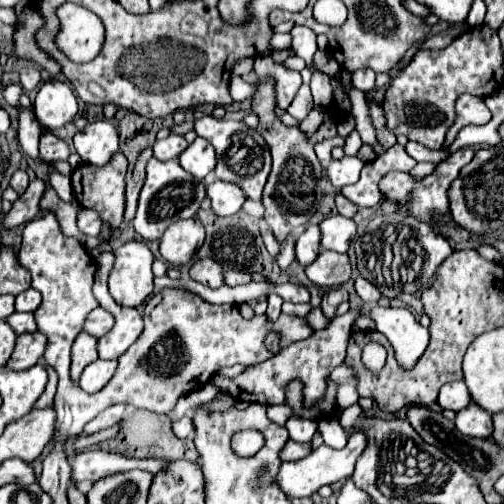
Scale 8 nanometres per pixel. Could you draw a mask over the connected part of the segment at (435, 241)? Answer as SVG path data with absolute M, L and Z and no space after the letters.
M429 232L427 236L423 236L419 240L419 244L421 244L423 252L425 252L425 264L423 264L421 280L423 280L425 286L429 286L431 280L433 280L433 276L435 276L435 272L437 272L437 268L441 266L441 262L447 256L453 254L453 248L451 248L451 244L445 238L437 236L435 232Z

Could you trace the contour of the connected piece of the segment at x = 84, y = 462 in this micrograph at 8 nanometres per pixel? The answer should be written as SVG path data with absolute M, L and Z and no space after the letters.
M87 450L69 456L69 464L73 468L73 482L75 484L85 484L91 486L95 480L109 476L113 472L123 472L123 470L149 470L151 474L163 470L167 466L165 460L137 460L137 458L125 458L119 454L103 452L103 450Z

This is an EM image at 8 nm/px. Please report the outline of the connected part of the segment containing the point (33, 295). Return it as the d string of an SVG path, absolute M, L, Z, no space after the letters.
M27 288L25 292L15 296L15 310L17 312L35 312L41 304L41 294L35 288Z

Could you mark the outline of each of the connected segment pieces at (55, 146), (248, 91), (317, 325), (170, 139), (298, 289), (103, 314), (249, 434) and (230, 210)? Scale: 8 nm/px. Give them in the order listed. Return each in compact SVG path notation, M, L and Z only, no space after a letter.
M43 132L41 144L39 144L39 156L45 162L55 162L55 160L67 160L69 158L69 146L57 138L51 132Z
M231 76L229 86L231 86L231 98L235 102L243 102L243 100L251 98L253 92L255 92L255 84L247 84L241 76Z
M311 308L311 312L305 316L305 320L307 320L307 324L309 324L313 330L321 330L321 328L325 328L325 326L329 324L329 320L325 320L321 308Z
M171 134L167 136L165 140L157 140L155 146L153 146L153 156L157 160L173 160L173 158L179 158L179 154L187 148L187 140L183 136L177 136L177 134Z
M293 282L275 284L273 292L279 294L287 302L309 302L309 290L301 284L293 284Z
M99 306L89 314L89 320L85 320L85 328L83 330L93 334L93 336L97 336L97 338L101 338L113 328L113 324L115 324L113 316L105 308Z
M243 430L233 436L233 450L239 456L253 456L263 446L263 436L255 430Z
M215 180L213 184L207 186L207 196L211 198L211 210L217 216L233 216L241 210L245 202L241 188L221 180Z

